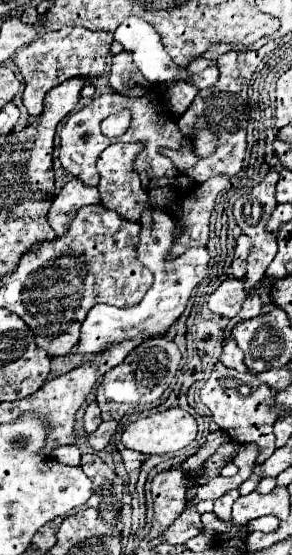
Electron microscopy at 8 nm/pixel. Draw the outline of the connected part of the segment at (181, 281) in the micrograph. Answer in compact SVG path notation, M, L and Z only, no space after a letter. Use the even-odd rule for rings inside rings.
M158 215L156 219L144 217L142 219L146 237L142 237L142 247L138 249L138 259L154 273L154 285L146 293L146 297L136 307L108 307L108 305L94 305L80 331L80 341L74 349L70 367L82 367L86 363L92 363L92 359L102 353L108 345L118 345L122 341L134 339L136 335L144 333L146 337L162 337L170 331L174 321L184 313L186 303L190 299L192 289L206 277L208 273L208 251L206 247L194 247L186 253L168 259L170 247L172 247L172 235L168 233L168 215ZM146 221L146 223L144 223ZM150 227L150 229L148 229Z

